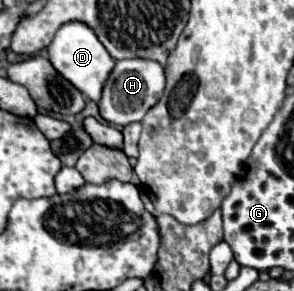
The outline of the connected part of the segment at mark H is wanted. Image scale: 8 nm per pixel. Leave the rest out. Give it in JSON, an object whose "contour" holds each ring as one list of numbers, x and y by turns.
{"contour":[[145,58,117,60,101,92,99,114,103,120,111,124,125,126,131,122,139,122,147,114,147,110,159,102,163,88,165,88,165,76,163,76,163,66,159,62]]}

